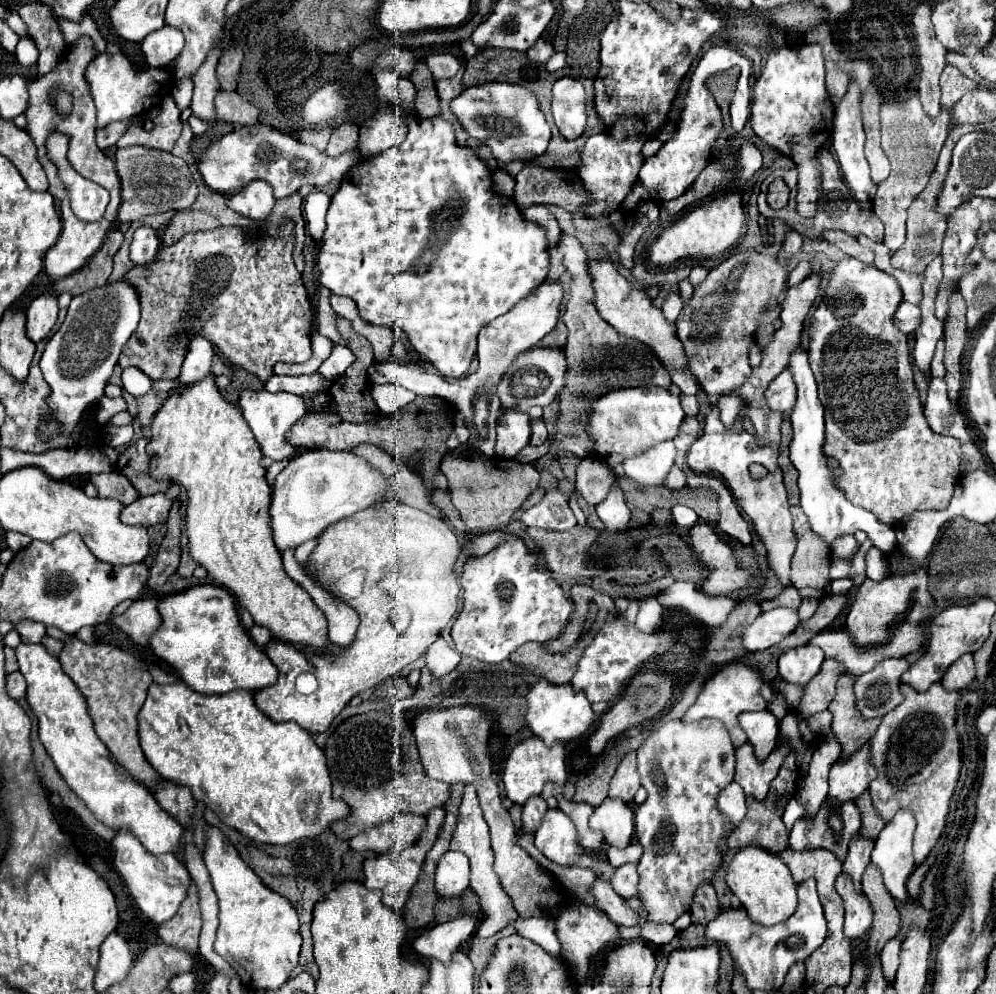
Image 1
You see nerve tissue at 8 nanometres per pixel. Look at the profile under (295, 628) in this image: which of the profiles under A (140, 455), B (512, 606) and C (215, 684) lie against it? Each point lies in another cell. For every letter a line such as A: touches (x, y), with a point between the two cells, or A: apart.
A: touches (149, 463)
B: apart
C: touches (228, 591)

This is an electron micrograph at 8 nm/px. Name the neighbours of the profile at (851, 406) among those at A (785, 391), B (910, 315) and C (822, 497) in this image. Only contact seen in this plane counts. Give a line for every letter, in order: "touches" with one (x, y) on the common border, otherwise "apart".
A: apart
B: touches (896, 324)
C: touches (822, 405)

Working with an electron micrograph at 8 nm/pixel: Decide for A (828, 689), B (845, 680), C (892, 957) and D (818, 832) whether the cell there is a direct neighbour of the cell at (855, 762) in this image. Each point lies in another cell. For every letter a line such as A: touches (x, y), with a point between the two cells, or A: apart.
A: apart
B: touches (856, 750)
C: apart
D: touches (841, 801)

